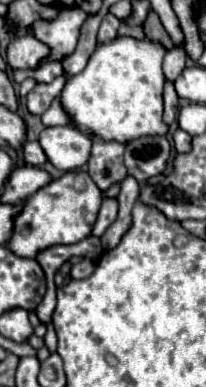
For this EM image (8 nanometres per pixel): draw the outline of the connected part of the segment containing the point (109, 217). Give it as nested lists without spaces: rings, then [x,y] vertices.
[[[103,194],[103,204],[101,204],[101,210],[99,210],[99,218],[97,218],[97,222],[93,226],[93,232],[91,232],[93,236],[97,236],[97,238],[103,236],[107,226],[117,218],[117,208],[119,208],[117,198],[107,198]]]

